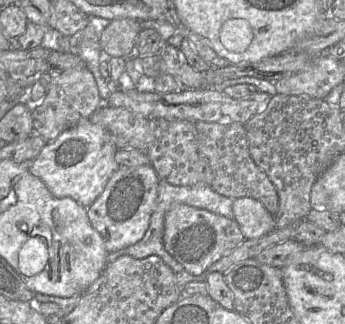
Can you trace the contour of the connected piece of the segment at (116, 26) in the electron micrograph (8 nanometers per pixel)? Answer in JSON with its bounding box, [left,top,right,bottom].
[100,19,141,57]

